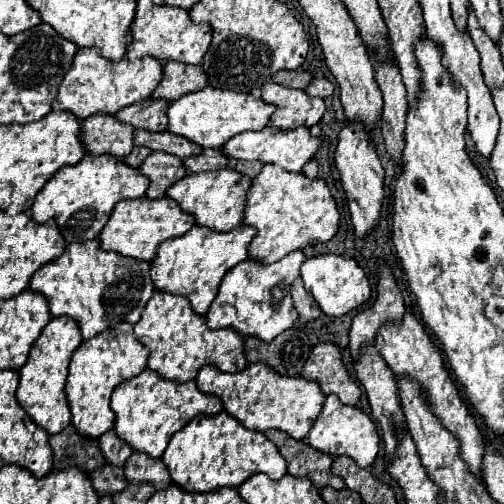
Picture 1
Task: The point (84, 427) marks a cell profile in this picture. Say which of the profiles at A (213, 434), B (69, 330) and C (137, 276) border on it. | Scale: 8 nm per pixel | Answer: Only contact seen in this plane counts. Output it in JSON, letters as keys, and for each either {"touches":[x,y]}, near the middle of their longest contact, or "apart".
{"A":"apart","B":{"touches":[65,382]},"C":{"touches":[97,335]}}

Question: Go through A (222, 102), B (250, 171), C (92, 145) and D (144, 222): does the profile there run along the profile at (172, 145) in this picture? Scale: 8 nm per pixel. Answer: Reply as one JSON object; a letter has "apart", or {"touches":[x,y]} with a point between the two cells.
{"A":{"touches":[185,138]},"B":"apart","C":{"touches":[132,138]},"D":"apart"}

